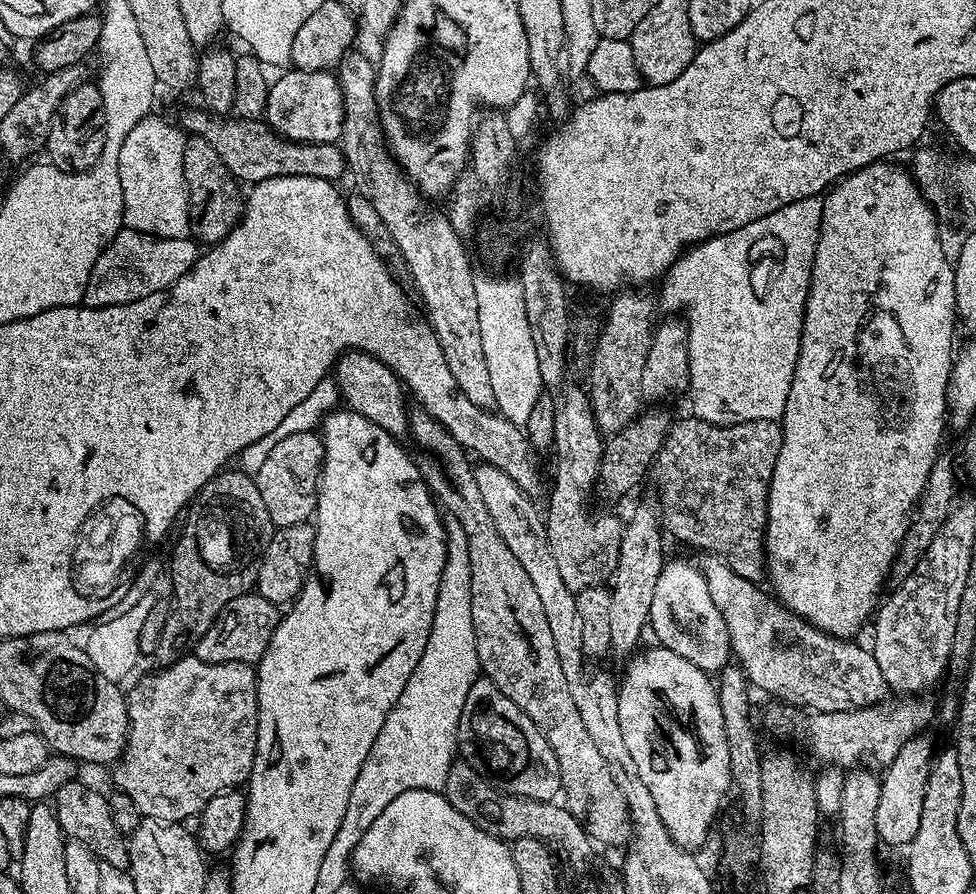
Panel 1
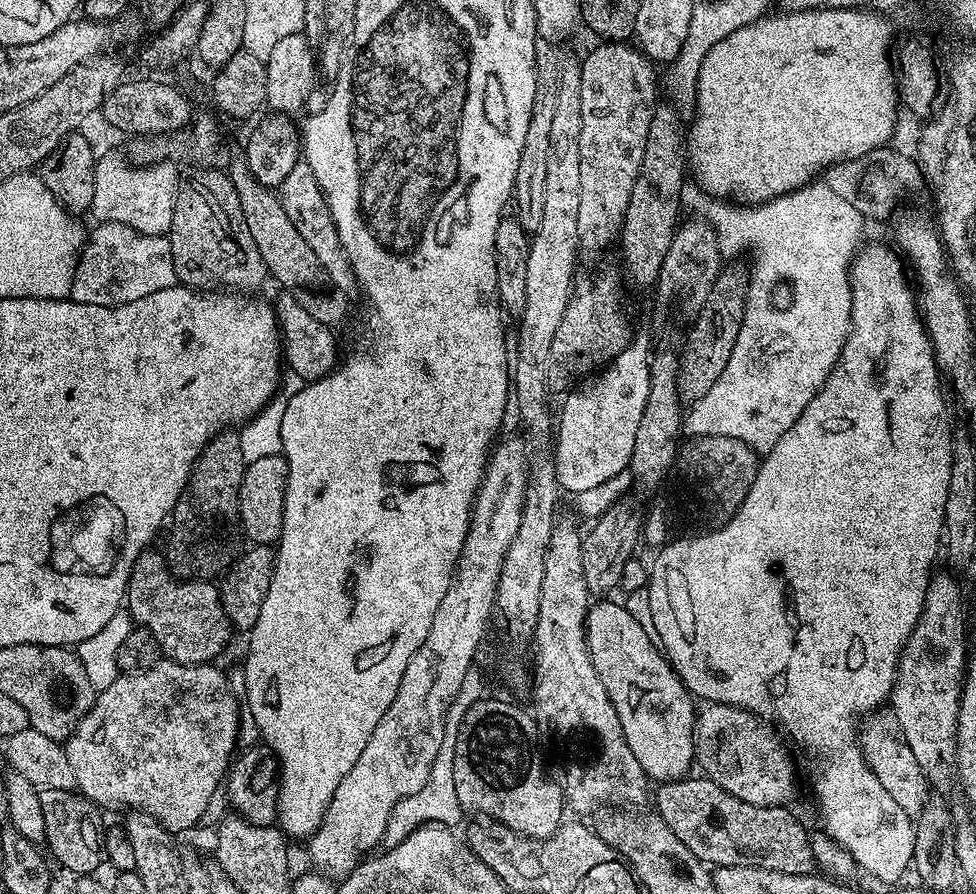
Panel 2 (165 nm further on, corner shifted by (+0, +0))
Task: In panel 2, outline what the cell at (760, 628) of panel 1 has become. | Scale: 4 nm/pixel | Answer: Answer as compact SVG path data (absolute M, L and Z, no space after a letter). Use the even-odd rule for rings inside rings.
M891 710L873 711L863 721L858 732L858 739L868 768L878 778L878 782L882 782L883 788L890 793L890 798L894 798L894 802L898 802L898 807L906 810L908 816L913 818L920 816L930 799L930 792L928 792L930 785L922 766L918 766L914 754L910 751L906 734L902 734L902 726L898 726L896 713Z

